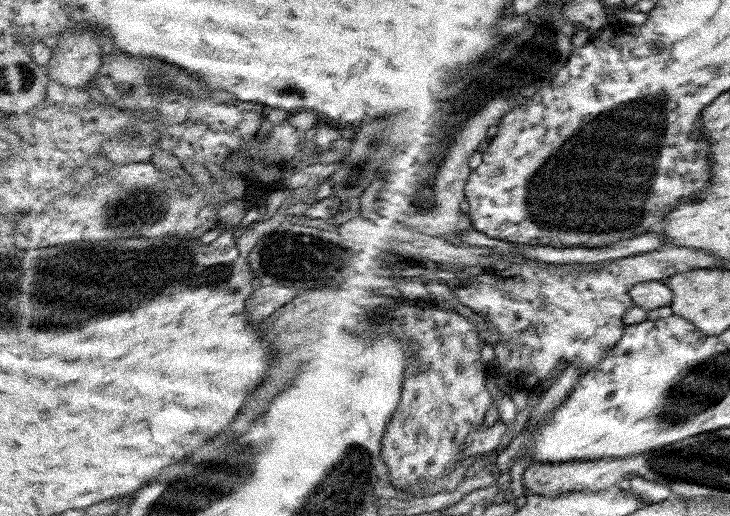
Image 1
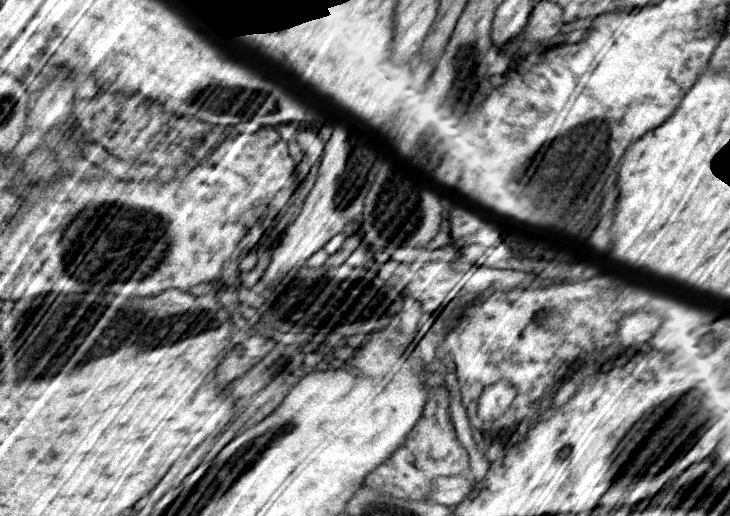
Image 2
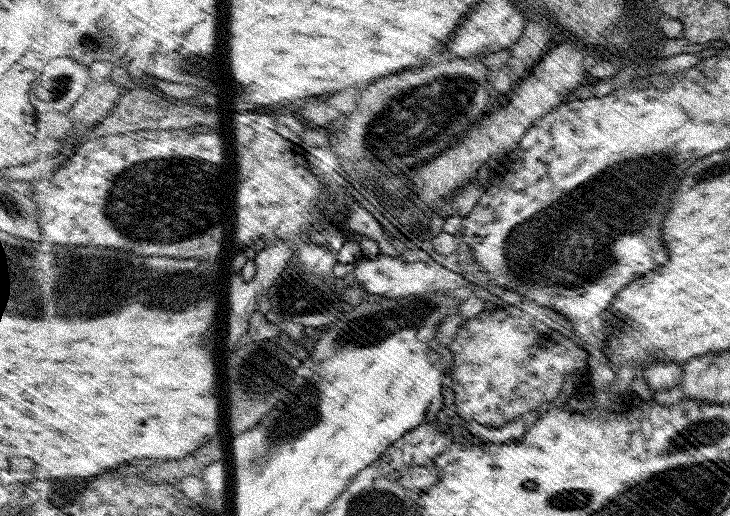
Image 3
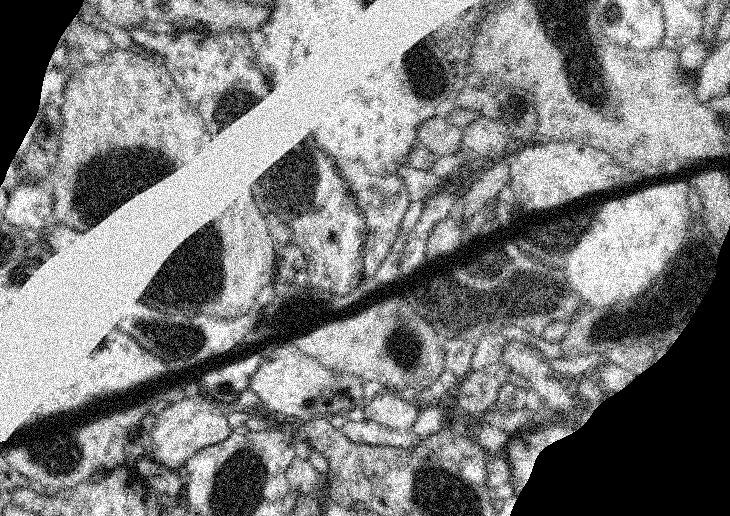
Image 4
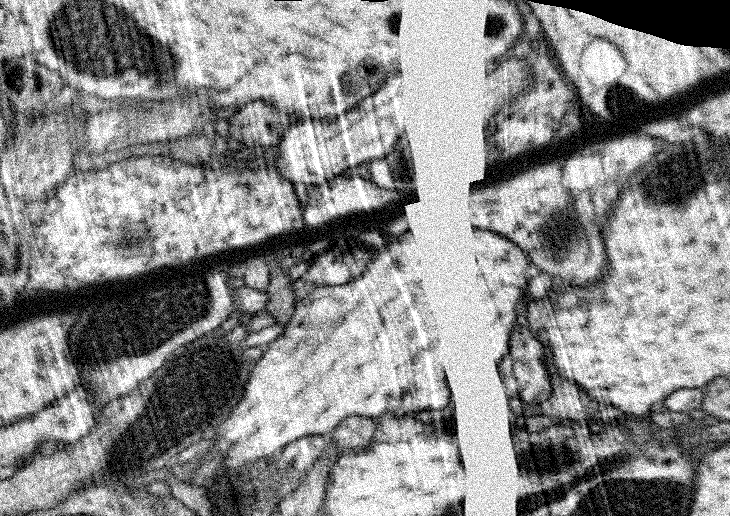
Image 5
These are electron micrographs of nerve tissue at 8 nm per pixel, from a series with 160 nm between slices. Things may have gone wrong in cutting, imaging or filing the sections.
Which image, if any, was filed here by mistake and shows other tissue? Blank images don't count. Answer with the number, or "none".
4

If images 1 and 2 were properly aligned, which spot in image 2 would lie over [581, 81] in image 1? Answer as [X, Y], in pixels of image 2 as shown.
[506, 121]

